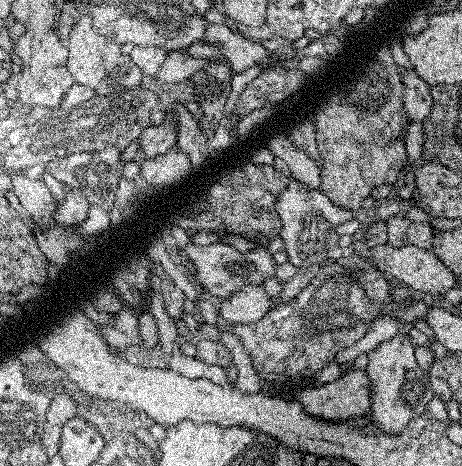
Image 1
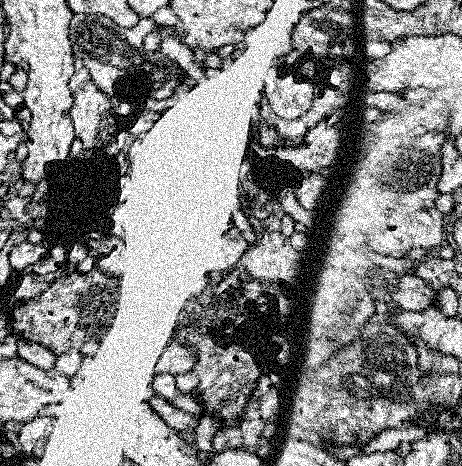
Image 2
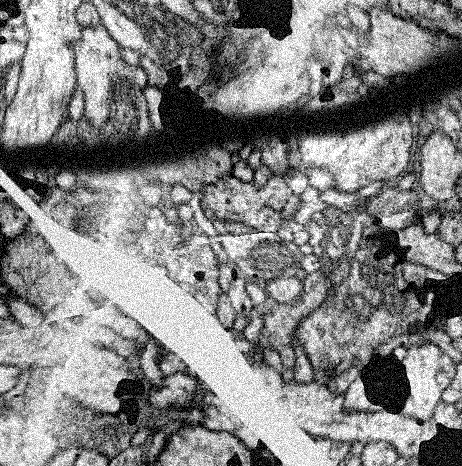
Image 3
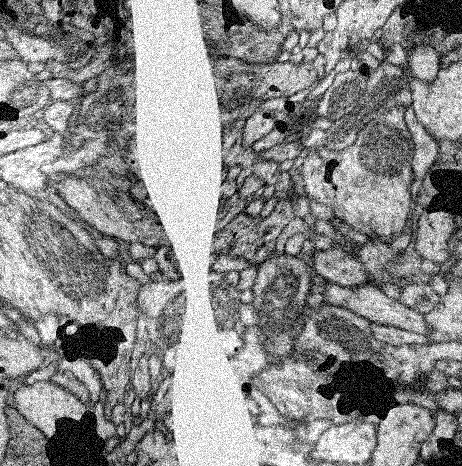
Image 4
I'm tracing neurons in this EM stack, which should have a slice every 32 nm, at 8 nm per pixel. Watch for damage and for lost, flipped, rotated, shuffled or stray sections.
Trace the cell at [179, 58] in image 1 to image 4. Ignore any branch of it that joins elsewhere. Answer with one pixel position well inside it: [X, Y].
[64, 92]

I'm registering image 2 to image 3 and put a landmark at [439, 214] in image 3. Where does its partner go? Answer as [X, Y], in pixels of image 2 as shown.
[453, 296]

